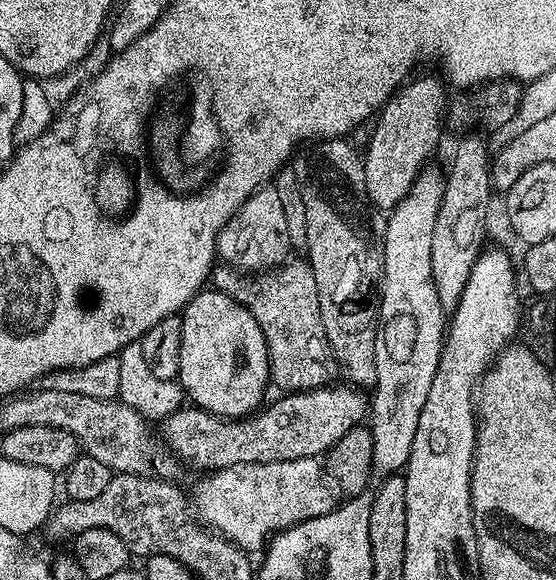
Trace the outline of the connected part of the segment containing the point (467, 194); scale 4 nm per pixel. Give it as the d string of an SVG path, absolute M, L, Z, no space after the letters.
M465 138L453 154L453 163L445 174L445 195L439 204L439 216L435 216L435 228L431 232L431 276L442 311L451 312L467 288L469 273L477 257L483 252L485 242L485 217L489 214L489 194L491 195L491 146L481 138Z

